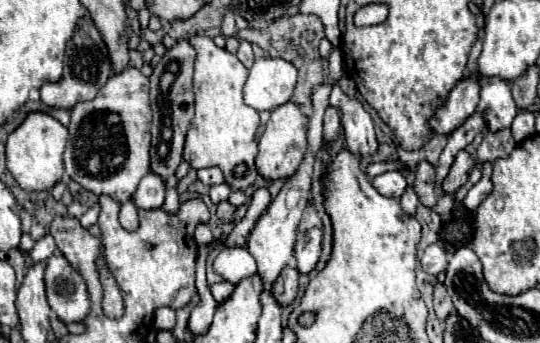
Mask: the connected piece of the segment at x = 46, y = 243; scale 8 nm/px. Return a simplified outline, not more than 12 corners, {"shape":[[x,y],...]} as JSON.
{"shape":[[50,234],[34,244],[28,256],[32,262],[42,262],[56,250]]}

